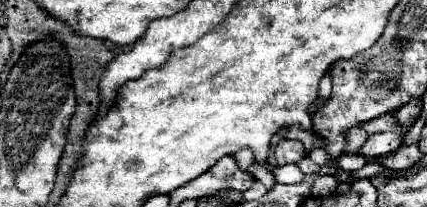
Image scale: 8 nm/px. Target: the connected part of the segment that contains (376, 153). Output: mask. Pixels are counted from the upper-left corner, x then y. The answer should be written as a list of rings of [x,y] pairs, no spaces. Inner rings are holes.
[[[382,131],[382,133],[374,133],[366,139],[366,143],[358,149],[356,155],[364,155],[366,159],[372,159],[372,157],[382,157],[382,155],[388,155],[388,153],[394,153],[402,139],[404,139],[406,133],[396,133],[396,131]]]

